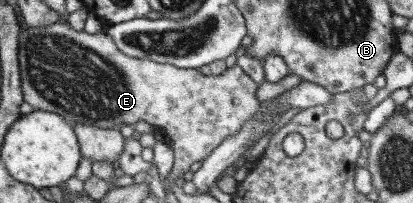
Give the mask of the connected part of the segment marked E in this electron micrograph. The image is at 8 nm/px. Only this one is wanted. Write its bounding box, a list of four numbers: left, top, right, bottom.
[19,20,260,187]

